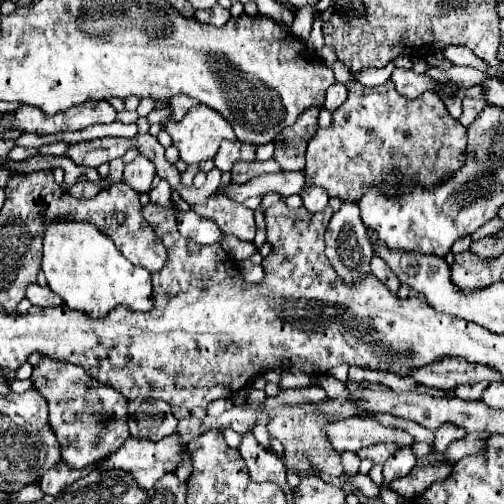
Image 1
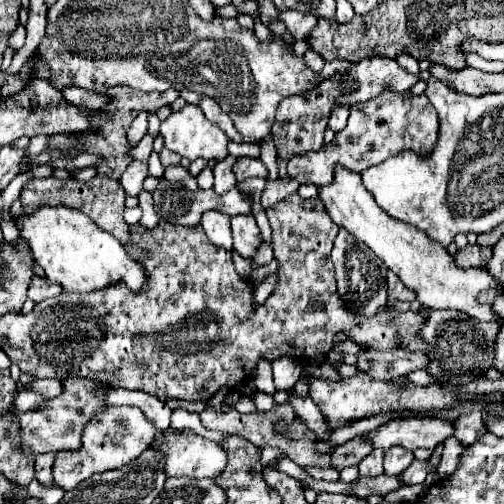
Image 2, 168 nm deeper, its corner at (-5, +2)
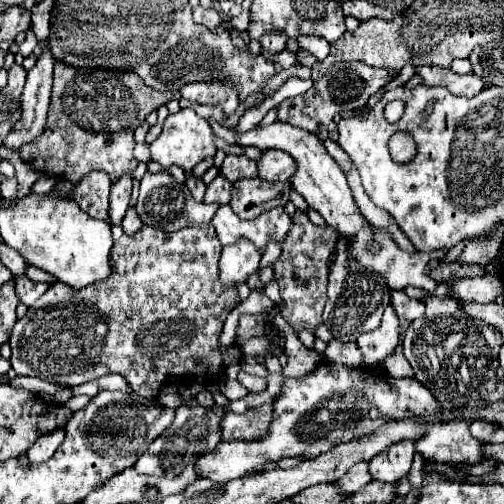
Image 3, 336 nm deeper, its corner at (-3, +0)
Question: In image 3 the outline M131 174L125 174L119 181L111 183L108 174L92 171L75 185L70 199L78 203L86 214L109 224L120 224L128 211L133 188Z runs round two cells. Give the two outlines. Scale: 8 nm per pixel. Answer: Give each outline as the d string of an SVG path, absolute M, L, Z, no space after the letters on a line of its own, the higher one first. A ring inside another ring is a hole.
M92 171L75 185L70 199L78 203L86 214L99 220L109 221L109 195L112 183L108 174Z
M125 174L119 181L112 183L109 195L109 224L120 224L128 211L128 203L133 188L131 174Z

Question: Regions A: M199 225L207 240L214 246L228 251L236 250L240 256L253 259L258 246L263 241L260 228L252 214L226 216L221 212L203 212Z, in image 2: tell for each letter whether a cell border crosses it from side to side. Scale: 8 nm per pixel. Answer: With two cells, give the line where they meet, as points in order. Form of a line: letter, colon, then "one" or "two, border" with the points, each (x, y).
A: two, border (231, 217), (230, 230), (233, 248)

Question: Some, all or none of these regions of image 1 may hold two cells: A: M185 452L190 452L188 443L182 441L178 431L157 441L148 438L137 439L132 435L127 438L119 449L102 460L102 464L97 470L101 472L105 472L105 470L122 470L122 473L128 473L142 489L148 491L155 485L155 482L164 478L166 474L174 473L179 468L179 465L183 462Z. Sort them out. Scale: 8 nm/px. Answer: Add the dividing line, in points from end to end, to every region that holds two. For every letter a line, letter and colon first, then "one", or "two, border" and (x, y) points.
A: one

